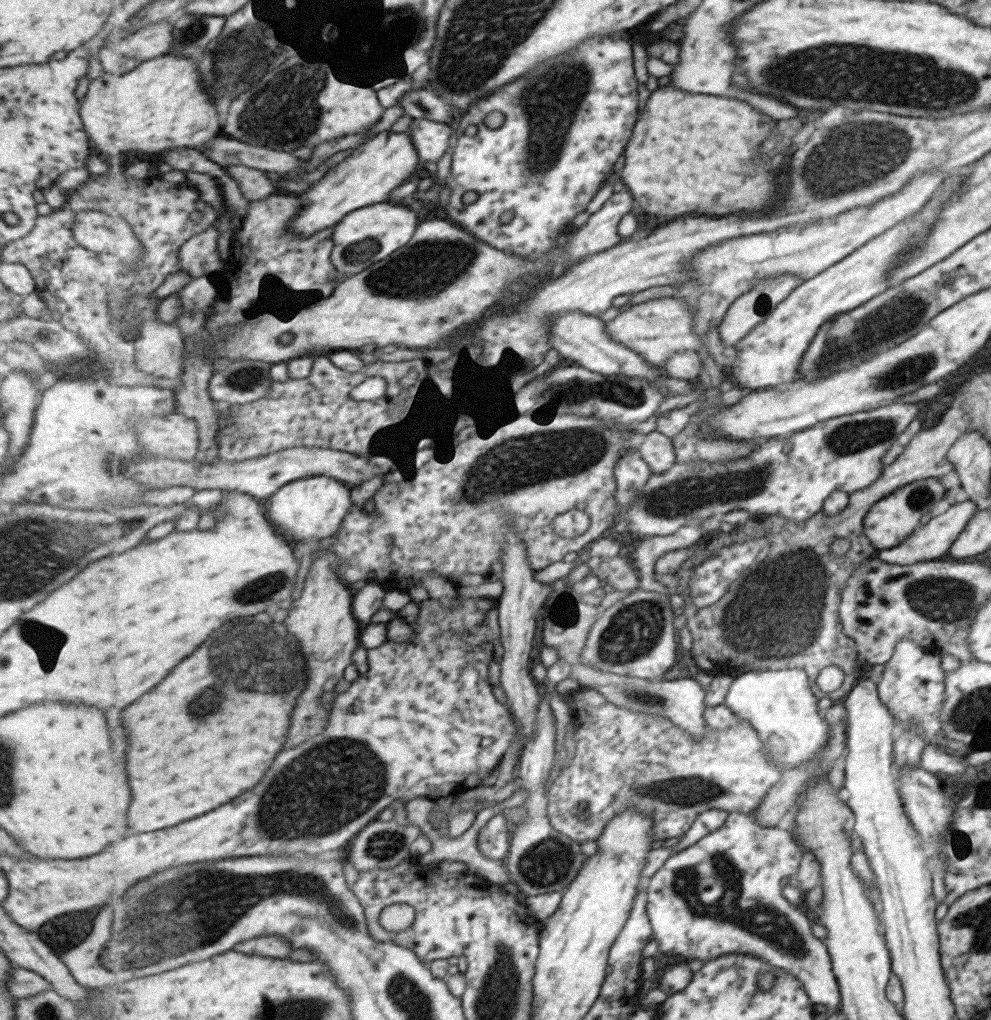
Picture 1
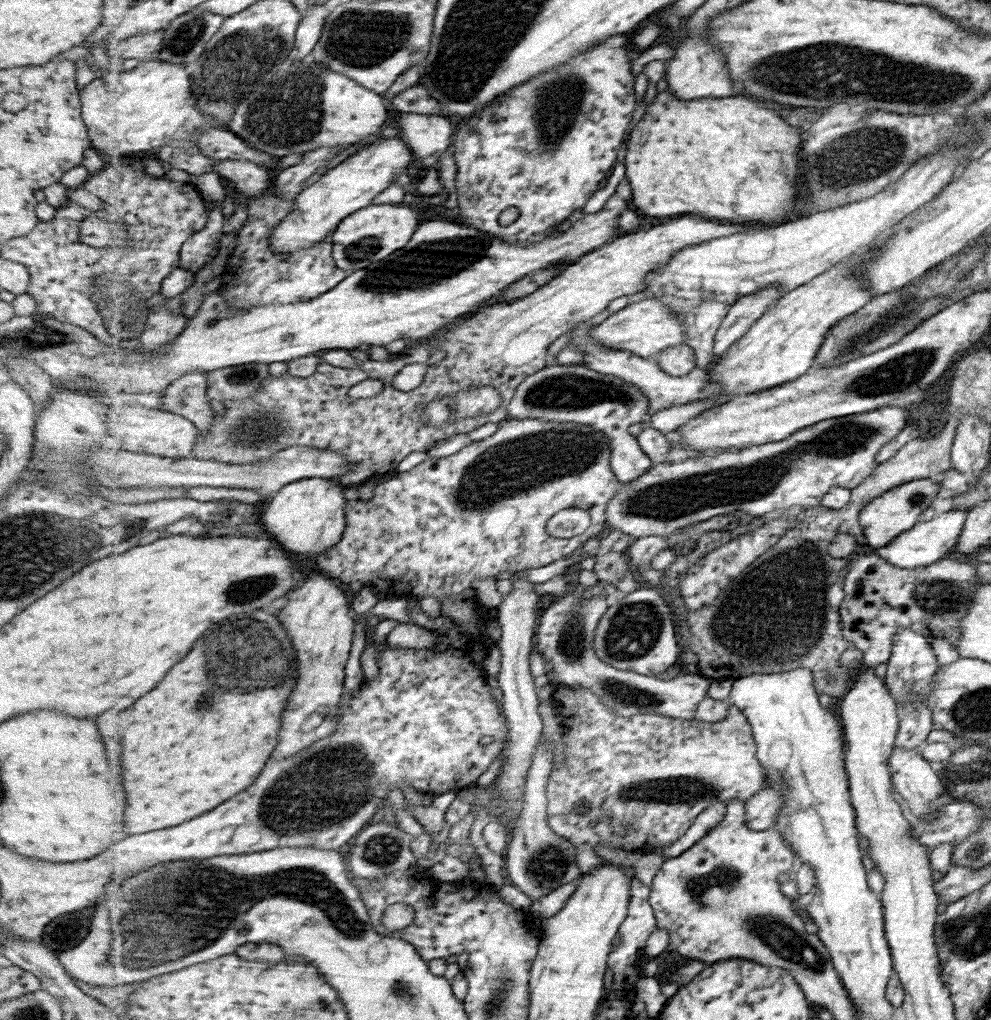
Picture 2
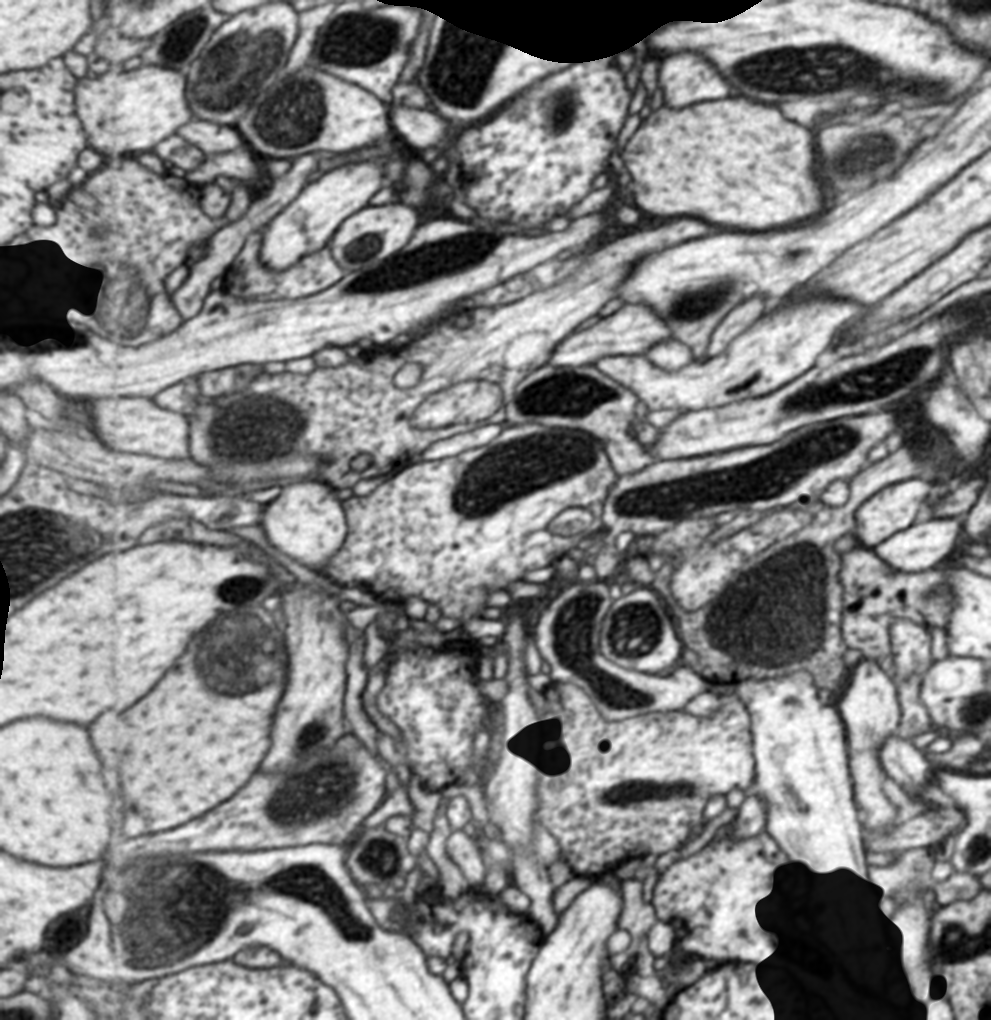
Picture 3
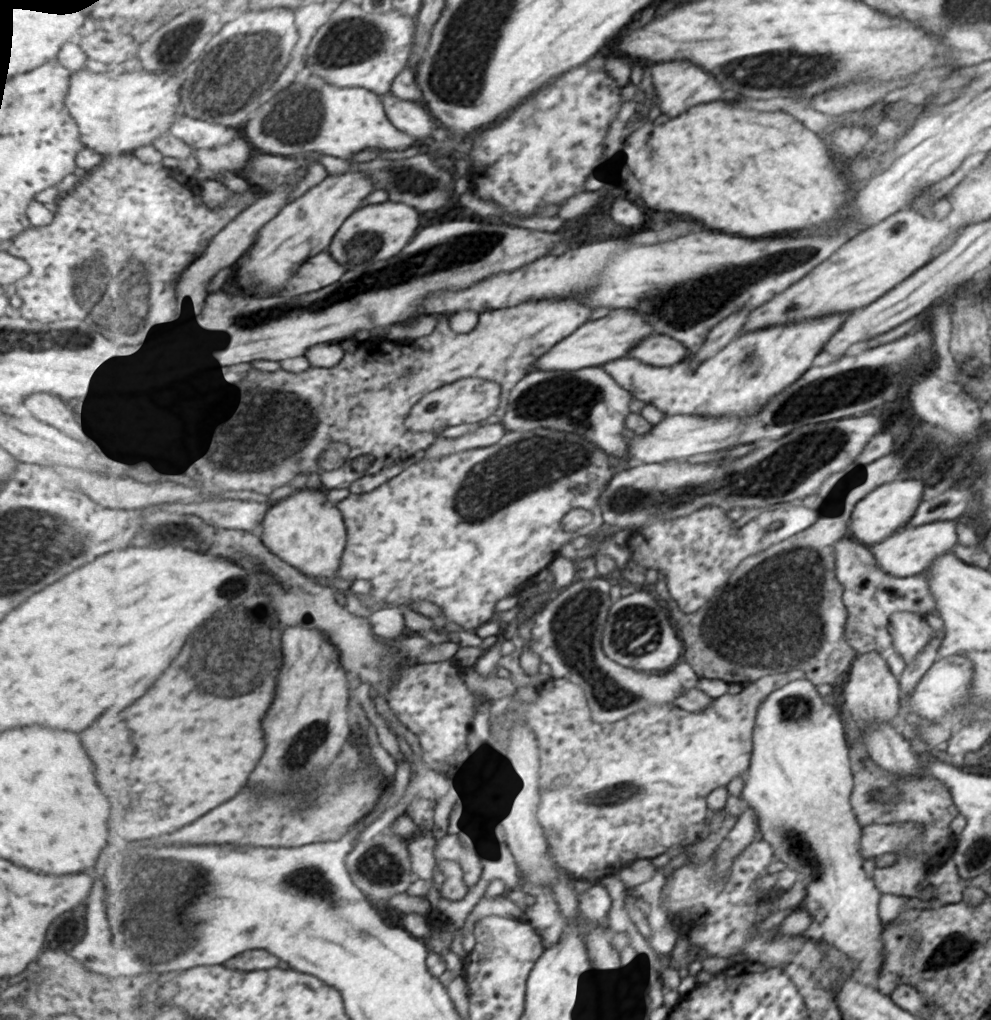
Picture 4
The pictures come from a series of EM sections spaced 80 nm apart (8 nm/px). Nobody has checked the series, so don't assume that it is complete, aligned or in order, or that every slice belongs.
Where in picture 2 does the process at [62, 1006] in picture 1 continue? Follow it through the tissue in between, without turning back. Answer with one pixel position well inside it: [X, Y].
[33, 1015]

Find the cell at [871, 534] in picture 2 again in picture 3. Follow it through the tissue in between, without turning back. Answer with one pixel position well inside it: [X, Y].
[892, 510]

